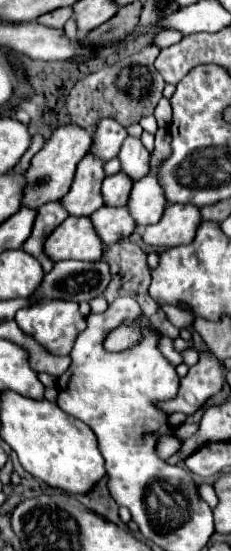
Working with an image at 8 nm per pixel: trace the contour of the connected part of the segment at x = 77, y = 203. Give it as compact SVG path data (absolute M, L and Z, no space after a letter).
M88 154L78 164L72 188L62 198L70 216L90 216L100 206L104 206L104 198L100 192L100 184L106 178L104 162L106 160L96 154Z

